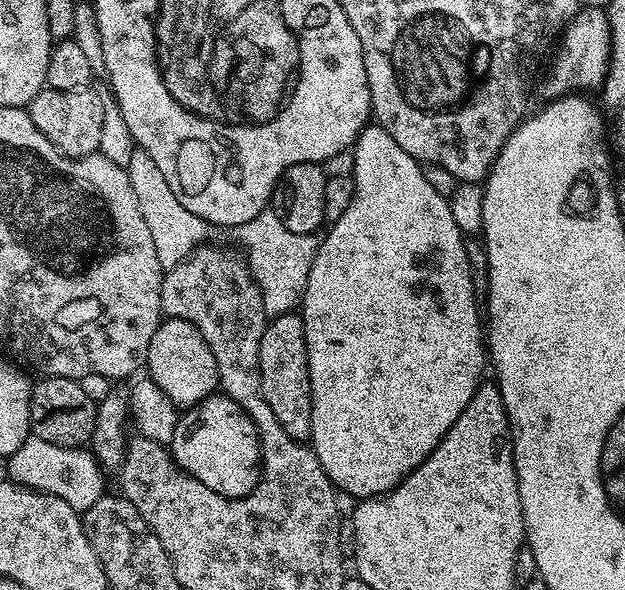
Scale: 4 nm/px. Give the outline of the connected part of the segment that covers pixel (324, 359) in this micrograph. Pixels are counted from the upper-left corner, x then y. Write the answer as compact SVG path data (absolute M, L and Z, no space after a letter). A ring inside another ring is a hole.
M376 124L366 125L365 129L357 137L355 145L352 147L353 152L353 183L355 184L355 196L351 200L351 205L347 207L347 212L343 212L343 216L339 216L339 220L335 220L324 231L321 238L321 247L315 256L315 264L311 264L311 276L307 276L307 288L305 294L301 297L301 305L299 313L303 320L303 328L305 329L305 339L307 340L307 364L309 365L309 379L311 380L311 432L313 433L311 445L315 456L319 460L319 464L323 464L323 472L327 472L327 476L333 482L334 487L343 493L349 493L355 499L364 500L366 498L376 498L384 496L390 490L395 490L400 482L404 482L408 474L412 474L415 468L419 468L431 456L431 452L437 449L438 444L443 440L443 436L447 436L447 432L455 424L455 420L461 418L463 408L467 408L467 404L471 400L471 396L477 394L477 387L482 385L483 378L481 373L487 370L487 342L483 337L483 318L477 315L477 306L479 300L473 295L473 285L471 284L471 272L469 271L469 261L467 260L467 252L465 251L466 235L461 233L459 224L455 224L455 216L451 216L451 208L449 207L449 199L443 197L439 192L435 192L435 188L431 188L427 176L423 169L422 163L418 162L407 152L403 152L403 148L399 148L399 144L395 144L395 140L391 140L391 136L385 129Z

